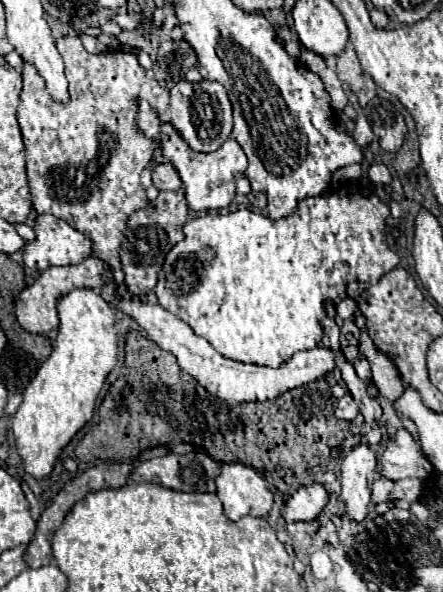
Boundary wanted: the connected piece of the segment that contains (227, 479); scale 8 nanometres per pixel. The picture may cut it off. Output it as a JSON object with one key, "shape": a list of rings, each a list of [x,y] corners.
{"shape":[[[231,462],[219,466],[219,476],[215,478],[217,496],[223,504],[223,512],[229,520],[239,520],[241,516],[267,516],[273,506],[273,494],[267,488],[265,478],[251,466]]]}

